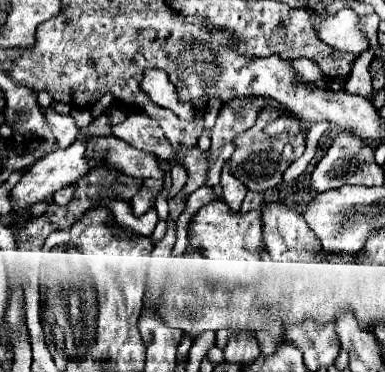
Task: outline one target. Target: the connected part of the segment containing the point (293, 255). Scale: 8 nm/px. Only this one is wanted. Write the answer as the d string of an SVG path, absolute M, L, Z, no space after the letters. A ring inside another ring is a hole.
M267 203L261 207L263 243L275 261L313 261L321 243L311 235L305 219L287 205Z

